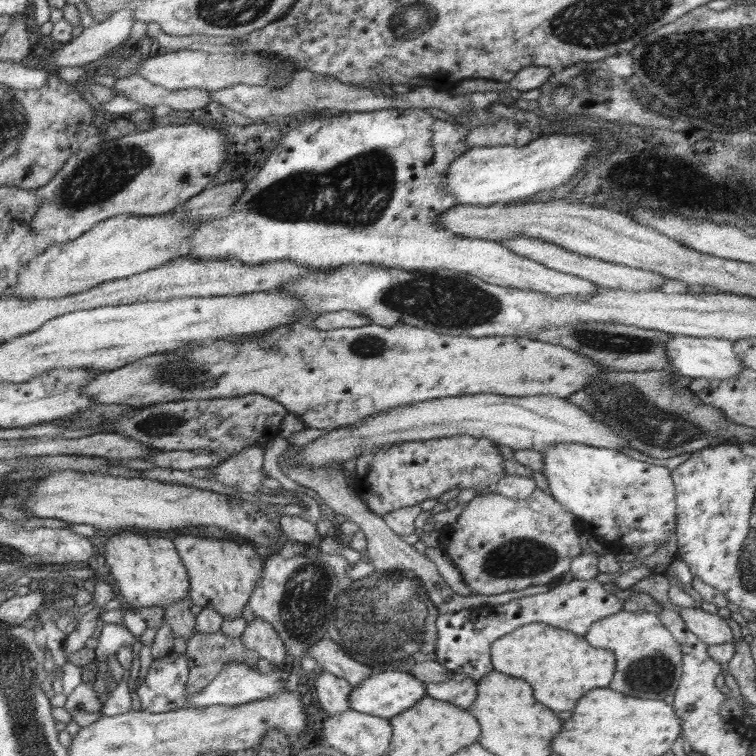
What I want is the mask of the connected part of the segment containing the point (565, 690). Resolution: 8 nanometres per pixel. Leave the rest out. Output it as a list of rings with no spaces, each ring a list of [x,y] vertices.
[[[532,622],[498,638],[491,645],[491,663],[502,674],[530,683],[534,699],[550,710],[572,710],[576,700],[592,688],[606,688],[615,671],[611,650],[594,648],[584,636],[554,626]]]

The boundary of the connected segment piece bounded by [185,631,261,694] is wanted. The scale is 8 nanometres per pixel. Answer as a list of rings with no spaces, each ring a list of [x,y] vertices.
[[[221,631],[214,634],[194,632],[187,642],[186,652],[189,677],[187,694],[195,694],[206,688],[221,668],[232,661],[240,661],[256,667],[261,656],[244,647],[241,638],[228,638]]]

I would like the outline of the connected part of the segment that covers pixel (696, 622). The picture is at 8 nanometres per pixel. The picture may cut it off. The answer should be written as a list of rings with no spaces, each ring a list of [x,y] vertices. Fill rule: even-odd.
[[[681,608],[679,615],[685,622],[686,629],[696,634],[702,642],[708,645],[720,645],[734,642],[732,630],[718,614],[705,612],[701,608]]]

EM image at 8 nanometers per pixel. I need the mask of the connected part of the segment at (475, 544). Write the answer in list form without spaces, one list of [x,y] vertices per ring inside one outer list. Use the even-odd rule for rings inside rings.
[[[534,489],[534,492],[523,498],[522,500],[514,500],[498,493],[474,494],[473,499],[467,502],[467,505],[462,510],[462,513],[453,524],[445,524],[439,530],[439,546],[444,554],[447,554],[454,566],[458,567],[460,574],[464,579],[464,583],[472,590],[472,593],[485,596],[494,596],[496,594],[504,594],[516,590],[525,590],[529,586],[547,585],[554,578],[562,578],[564,574],[569,572],[572,564],[572,559],[582,553],[580,546],[580,528],[576,525],[576,517],[566,506],[560,504],[547,490]]]

